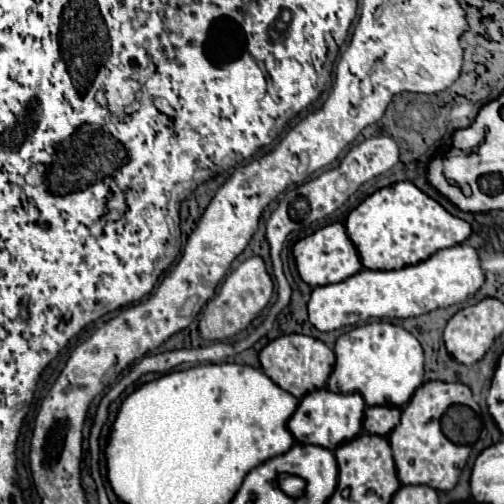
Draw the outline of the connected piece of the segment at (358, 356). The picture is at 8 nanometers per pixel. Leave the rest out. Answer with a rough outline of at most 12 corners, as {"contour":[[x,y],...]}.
{"contour":[[368,322],[336,340],[328,390],[404,406],[424,382],[420,342]]}

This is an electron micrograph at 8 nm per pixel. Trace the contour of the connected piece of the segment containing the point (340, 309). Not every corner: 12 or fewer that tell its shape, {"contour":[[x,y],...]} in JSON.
{"contour":[[440,250],[414,266],[360,270],[318,286],[322,332],[370,318],[414,318],[472,298],[478,250]]}

